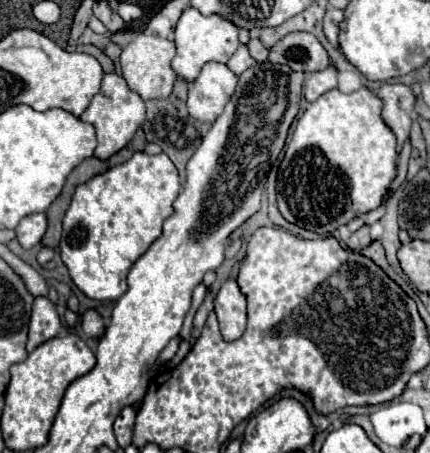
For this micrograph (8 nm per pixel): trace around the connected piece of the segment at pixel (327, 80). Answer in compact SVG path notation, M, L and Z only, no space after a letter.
M330 64L328 68L324 68L324 70L310 72L310 74L306 76L306 82L304 82L306 100L308 100L308 102L314 102L314 100L316 100L318 96L322 96L324 92L336 88L336 84L338 84L336 76L338 76L338 70L336 70L336 66L332 66L332 64Z

